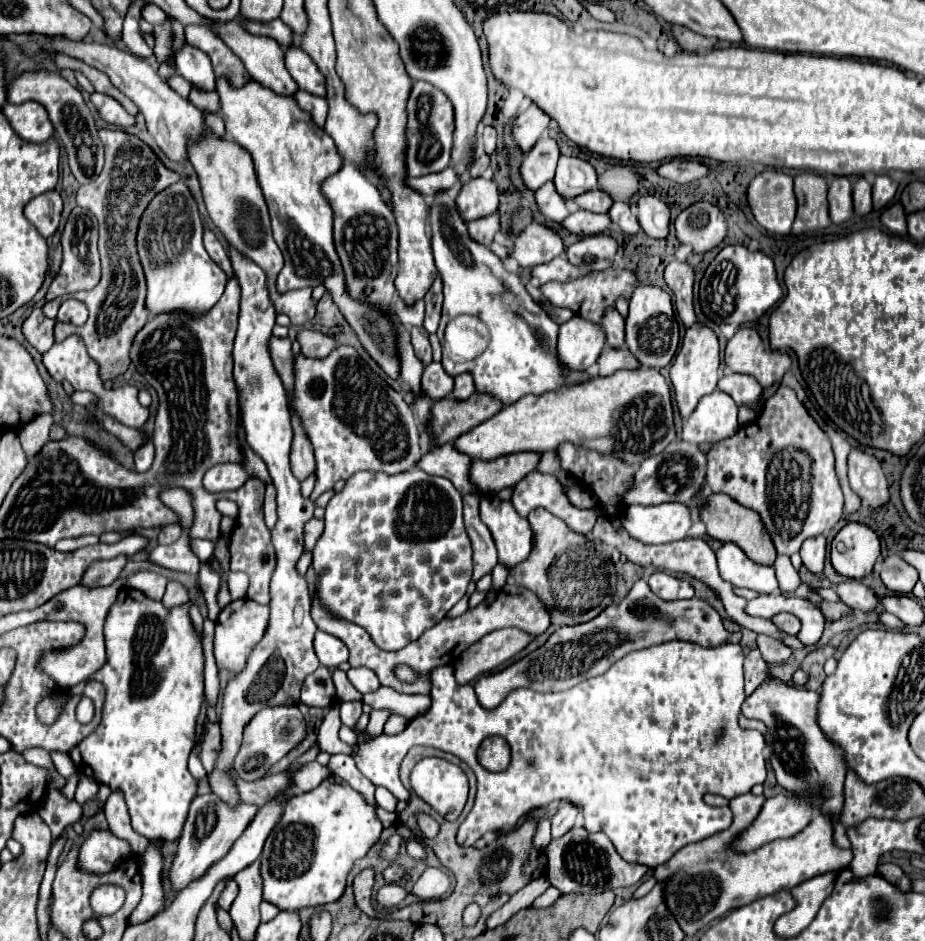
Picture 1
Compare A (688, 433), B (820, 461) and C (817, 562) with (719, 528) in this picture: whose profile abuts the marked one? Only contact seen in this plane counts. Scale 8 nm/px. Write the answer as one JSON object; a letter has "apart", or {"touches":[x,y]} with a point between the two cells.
{"A":"apart","B":{"touches":[753,510]},"C":"apart"}

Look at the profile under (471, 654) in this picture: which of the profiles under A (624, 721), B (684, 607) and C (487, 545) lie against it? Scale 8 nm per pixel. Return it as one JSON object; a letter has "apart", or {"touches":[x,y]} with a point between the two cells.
{"A":{"touches":[456,679]},"B":{"touches":[484,674]},"C":"apart"}

